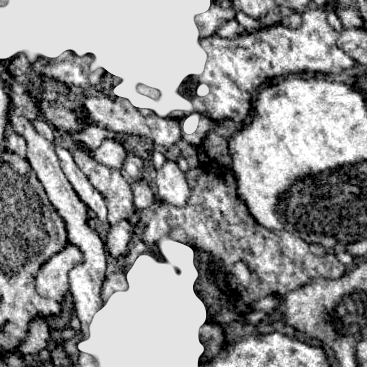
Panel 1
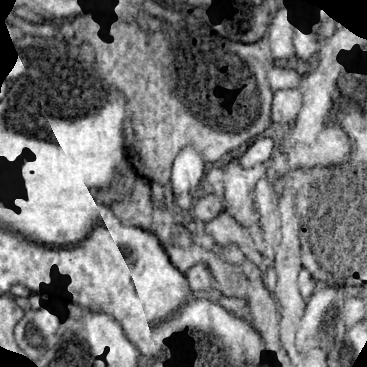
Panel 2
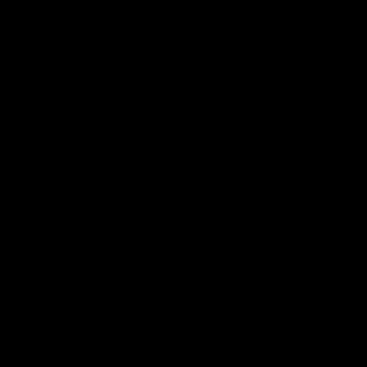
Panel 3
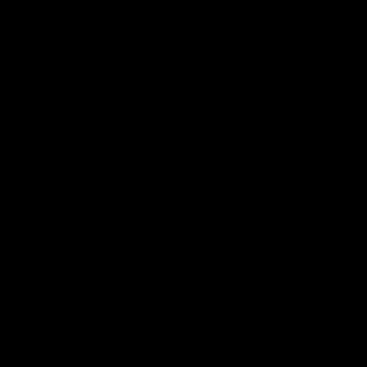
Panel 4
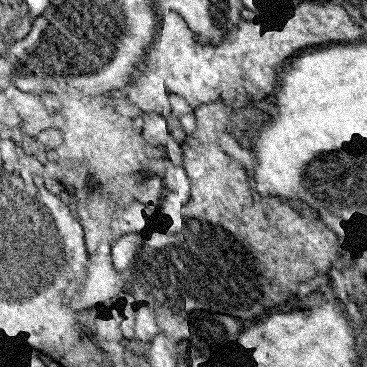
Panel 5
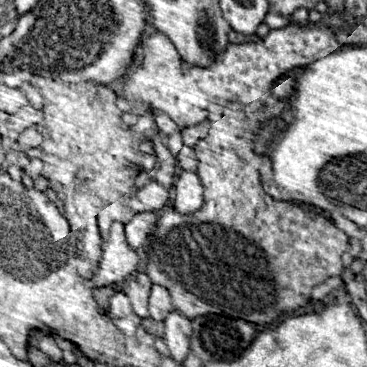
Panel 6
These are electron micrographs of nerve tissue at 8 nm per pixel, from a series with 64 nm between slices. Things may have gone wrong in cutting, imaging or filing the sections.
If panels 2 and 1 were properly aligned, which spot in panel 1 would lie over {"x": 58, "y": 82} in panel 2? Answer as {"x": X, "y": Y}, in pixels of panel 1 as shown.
{"x": 329, "y": 205}

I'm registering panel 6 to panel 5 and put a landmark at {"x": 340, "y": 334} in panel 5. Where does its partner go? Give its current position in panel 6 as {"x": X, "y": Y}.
{"x": 353, "y": 338}

